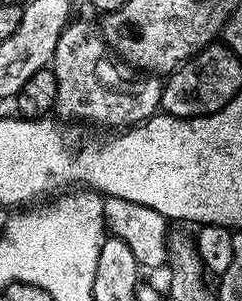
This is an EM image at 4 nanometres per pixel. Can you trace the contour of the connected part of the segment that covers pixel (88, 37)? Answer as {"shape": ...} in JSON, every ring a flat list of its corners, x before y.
{"shape":[[72,19,61,38,57,38,53,67,57,78,54,111,67,122,100,124,111,128,107,130,122,130,156,115,163,103,164,81,120,58,115,49,107,45,102,31,87,20]]}

